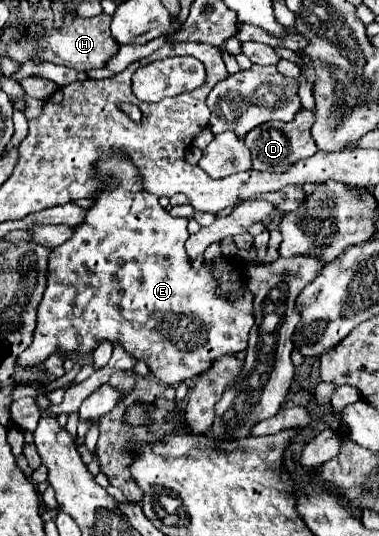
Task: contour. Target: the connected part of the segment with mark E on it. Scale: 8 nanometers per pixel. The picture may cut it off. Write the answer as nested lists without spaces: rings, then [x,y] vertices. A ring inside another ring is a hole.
[[[110,156],[110,158],[102,158],[100,164],[98,164],[98,174],[100,176],[108,176],[112,182],[108,182],[108,190],[104,190],[98,198],[94,198],[94,206],[88,208],[86,212],[86,222],[76,226],[74,228],[74,234],[68,242],[56,246],[50,254],[50,264],[48,264],[48,286],[46,286],[46,292],[44,292],[44,298],[38,306],[38,324],[36,324],[36,330],[34,330],[34,340],[32,344],[28,346],[28,350],[16,360],[20,368],[24,370],[32,370],[32,368],[38,368],[40,364],[44,364],[48,360],[48,356],[56,354],[58,358],[66,358],[68,352],[70,354],[92,354],[96,350],[96,346],[104,340],[108,340],[110,344],[120,344],[130,356],[134,356],[136,360],[142,360],[148,364],[150,372],[162,382],[162,384],[168,384],[168,386],[176,386],[180,384],[182,380],[186,378],[196,378],[200,376],[204,370],[210,370],[212,364],[222,358],[222,356],[228,356],[228,354],[238,354],[242,350],[246,350],[248,346],[248,332],[252,328],[252,322],[254,322],[254,308],[252,308],[252,292],[246,284],[246,278],[242,274],[242,260],[238,258],[238,266],[236,266],[236,260],[232,258],[216,258],[216,262],[212,262],[212,266],[220,272],[212,272],[208,264],[202,264],[202,270],[196,270],[192,268],[192,260],[190,256],[186,254],[186,248],[184,248],[184,242],[188,238],[188,218],[172,218],[158,202],[158,196],[154,194],[148,194],[148,192],[142,192],[142,186],[140,186],[140,174],[136,170],[136,166],[132,166],[132,162],[120,158],[120,156]],[[230,292],[236,292],[238,298],[230,300],[226,298]]]

